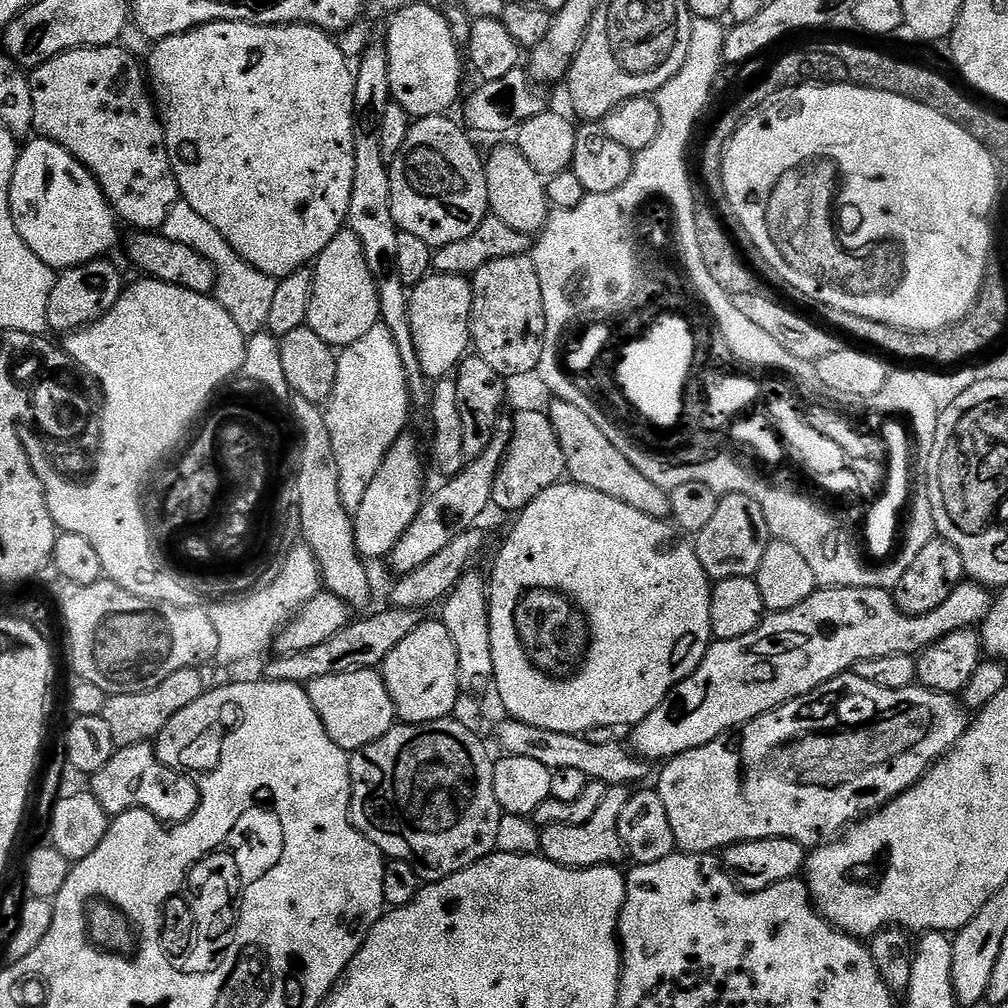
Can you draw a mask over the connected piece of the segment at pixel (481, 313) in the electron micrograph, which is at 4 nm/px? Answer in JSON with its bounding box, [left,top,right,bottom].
[472,255,546,377]

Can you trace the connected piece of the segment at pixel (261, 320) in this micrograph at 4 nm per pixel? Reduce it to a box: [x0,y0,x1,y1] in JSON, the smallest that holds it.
[162,198,277,337]

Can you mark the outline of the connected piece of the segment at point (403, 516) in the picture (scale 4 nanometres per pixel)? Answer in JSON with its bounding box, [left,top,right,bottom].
[352,434,425,562]

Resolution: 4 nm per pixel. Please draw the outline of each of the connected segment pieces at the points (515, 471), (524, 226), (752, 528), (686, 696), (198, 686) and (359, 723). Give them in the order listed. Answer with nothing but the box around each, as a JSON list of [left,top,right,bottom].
[[492,411,566,514],[484,143,550,234],[694,492,770,582],[631,582,993,762],[103,668,206,748],[306,668,397,754]]

